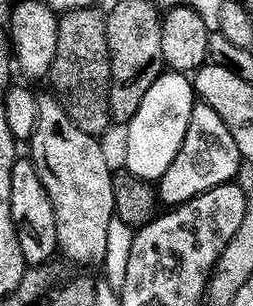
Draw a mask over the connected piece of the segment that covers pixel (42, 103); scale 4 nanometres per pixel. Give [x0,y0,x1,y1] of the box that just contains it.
[28,99,114,269]

